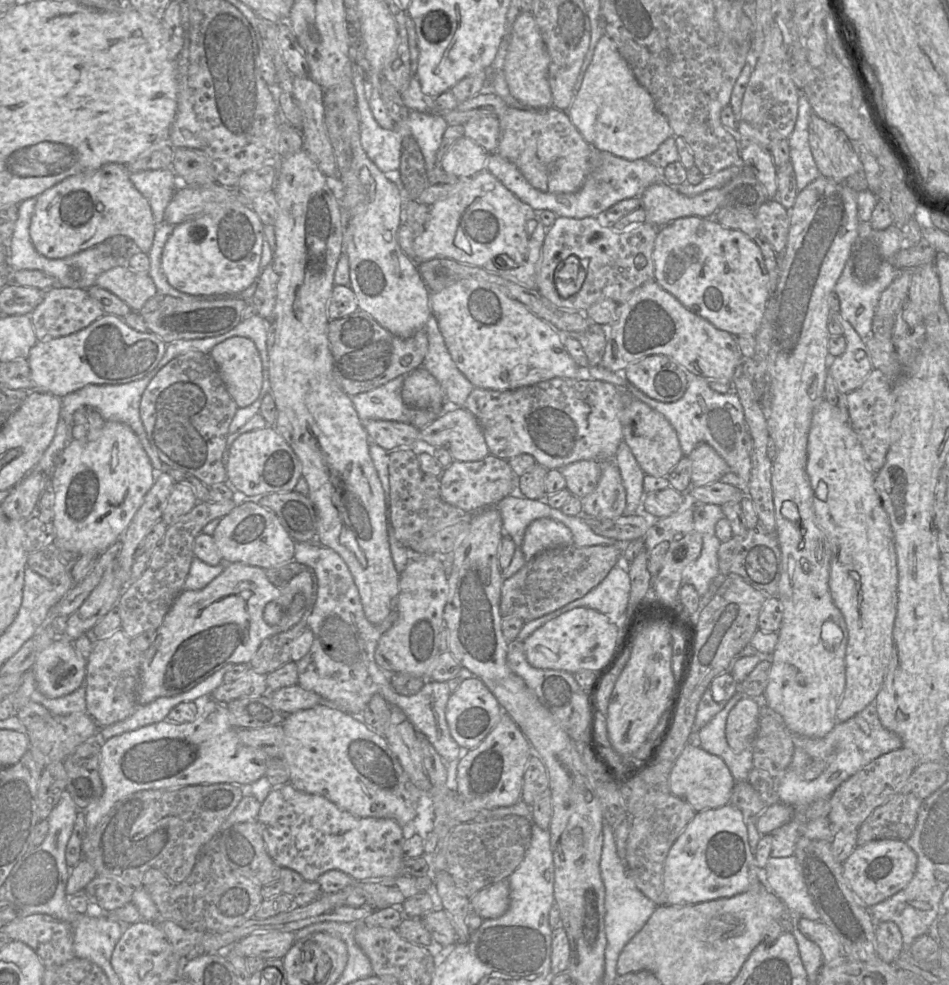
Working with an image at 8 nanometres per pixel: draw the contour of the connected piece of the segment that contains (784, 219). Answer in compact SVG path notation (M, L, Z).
M768 199L755 214L766 240L777 254L781 253L787 244L789 234L789 209L776 199Z

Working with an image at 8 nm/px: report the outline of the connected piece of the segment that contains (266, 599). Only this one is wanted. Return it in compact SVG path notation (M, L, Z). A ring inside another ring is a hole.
M231 562L225 563L222 573L204 588L183 590L156 630L154 642L145 652L140 653L141 668L137 695L139 704L145 705L159 697L186 692L228 664L249 663L264 639L288 630L302 618L313 589L316 601L316 581L313 570L307 570L295 576L286 585L277 587L270 582L265 569ZM271 602L284 610L282 619L277 624L269 624L264 618L265 609Z

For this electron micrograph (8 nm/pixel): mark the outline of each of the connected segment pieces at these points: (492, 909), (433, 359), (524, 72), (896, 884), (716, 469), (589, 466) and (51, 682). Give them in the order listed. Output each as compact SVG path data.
M504 879L485 887L470 898L471 911L484 920L498 918L509 907L510 888L509 880Z
M433 316L429 318L425 331L428 351L421 367L427 370L442 387L448 404L444 406L444 412L463 408L474 386L455 366Z
M530 12L517 15L501 45L506 46L503 73L510 94L524 107L544 109L552 106L552 93L548 81L550 57L539 26Z
M883 839L857 846L842 863L843 875L849 887L869 908L904 889L913 878L917 868L917 855L906 841Z
M700 443L688 455L691 466L691 486L705 486L719 481L731 471L726 461L708 444Z
M593 460L577 461L559 470L566 480L566 489L579 498L591 494L601 476L601 464Z
M62 636L38 654L30 671L35 676L41 694L48 698L58 698L83 684L86 659L66 636Z

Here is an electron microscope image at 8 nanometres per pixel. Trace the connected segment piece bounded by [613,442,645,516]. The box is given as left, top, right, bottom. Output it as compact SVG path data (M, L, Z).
M625 442L620 443L613 462L620 472L626 491L626 507L623 515L631 516L644 496L643 479L645 473Z

